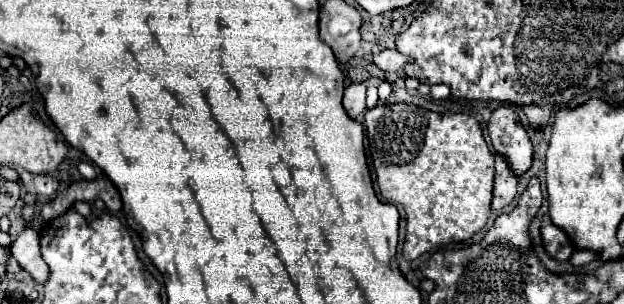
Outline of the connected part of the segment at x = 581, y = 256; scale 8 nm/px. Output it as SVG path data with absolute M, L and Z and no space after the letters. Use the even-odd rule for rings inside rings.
M576 250L572 256L570 256L570 264L572 266L584 266L584 264L588 264L588 262L594 262L596 260L596 256L594 256L594 252L590 252L590 250Z

